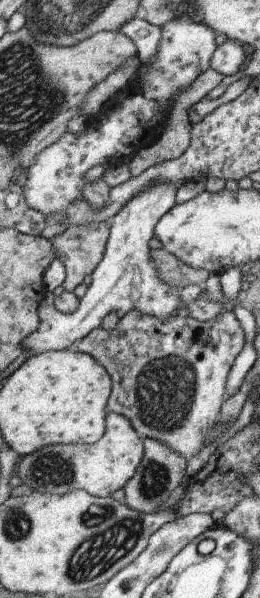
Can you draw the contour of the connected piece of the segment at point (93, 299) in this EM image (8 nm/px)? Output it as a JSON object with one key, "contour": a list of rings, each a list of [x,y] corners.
{"contour":[[[156,183],[148,189],[142,189],[109,220],[110,229],[104,259],[91,275],[91,284],[81,299],[78,309],[71,314],[60,313],[56,309],[55,296],[47,292],[44,301],[40,303],[39,316],[41,326],[39,330],[22,341],[24,354],[28,357],[42,355],[49,351],[66,351],[75,349],[83,339],[96,328],[100,328],[102,321],[109,313],[116,313],[118,317],[127,315],[130,309],[136,309],[142,315],[152,315],[154,319],[168,319],[172,315],[187,314],[185,303],[176,295],[174,287],[162,283],[158,277],[158,269],[150,259],[148,241],[153,237],[153,229],[158,219],[174,205],[174,195],[178,187],[170,183]]]}

